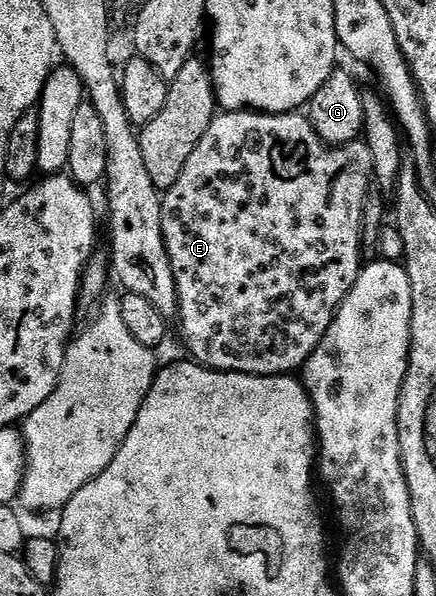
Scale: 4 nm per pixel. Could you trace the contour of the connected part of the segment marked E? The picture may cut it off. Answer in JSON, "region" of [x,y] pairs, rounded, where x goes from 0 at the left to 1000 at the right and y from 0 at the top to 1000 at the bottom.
{"region":[[[514,186],[498,191],[486,201],[482,216],[472,216],[472,223],[463,223],[463,237],[454,237],[454,243],[445,243],[445,257],[436,257],[436,270],[427,270],[427,280],[417,284],[417,294],[408,297],[408,304],[399,304],[399,310],[388,320],[374,322],[367,337],[367,362],[372,364],[372,398],[376,409],[385,419],[390,431],[390,445],[399,458],[399,478],[404,480],[404,512],[408,517],[408,544],[422,554],[422,562],[433,569],[431,589],[443,604],[456,609],[461,616],[482,616],[489,622],[544,622],[546,626],[564,626],[567,629],[658,629],[679,626],[695,617],[700,606],[720,592],[720,586],[739,572],[739,565],[748,559],[748,552],[761,544],[761,535],[771,529],[773,518],[784,512],[784,505],[803,492],[803,485],[821,471],[830,453],[830,440],[826,441],[826,421],[830,423],[830,408],[821,399],[819,389],[833,383],[839,369],[835,366],[835,334],[844,329],[849,319],[849,268],[844,263],[844,245],[833,237],[812,240],[791,240],[784,247],[757,247],[739,238],[729,230],[729,223],[720,216],[720,210],[709,203],[704,191],[661,186],[654,193],[619,193],[594,186]]]}

